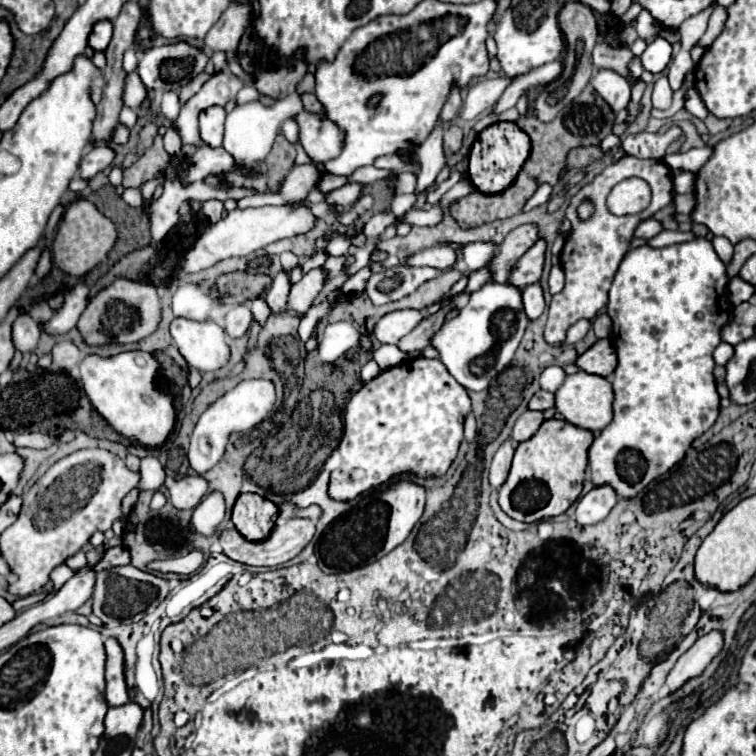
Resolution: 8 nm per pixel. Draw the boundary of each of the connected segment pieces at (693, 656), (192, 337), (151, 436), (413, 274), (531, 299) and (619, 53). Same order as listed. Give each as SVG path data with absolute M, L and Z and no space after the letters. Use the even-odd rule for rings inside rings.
M711 631L709 635L703 635L695 641L695 645L679 657L673 671L667 675L667 685L671 691L679 689L689 677L701 675L703 669L709 665L709 661L721 651L723 637L719 631Z
M177 317L171 321L171 337L185 357L189 367L215 371L229 359L229 347L225 343L225 331L213 321L191 321Z
M123 351L113 357L87 355L81 365L81 383L93 409L121 435L141 445L161 445L173 429L173 393L159 377L159 363L145 351Z
M401 263L383 273L371 275L363 293L373 305L393 303L411 295L419 285L437 277L437 273L439 271L431 267L407 267Z
M539 283L523 289L523 307L525 307L525 315L529 321L535 321L543 313L545 301L543 301L543 291Z
M603 39L593 49L593 65L595 67L613 69L613 71L621 73L623 77L627 77L627 63L631 57L633 57L633 53L627 47L615 49L609 43L605 43Z

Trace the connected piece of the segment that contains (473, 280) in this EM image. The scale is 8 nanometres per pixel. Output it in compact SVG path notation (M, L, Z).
M483 267L483 269L475 271L475 273L469 277L469 283L467 283L465 291L473 293L473 291L477 291L479 287L483 287L483 285L487 285L487 283L491 283L491 271L489 271L487 267Z

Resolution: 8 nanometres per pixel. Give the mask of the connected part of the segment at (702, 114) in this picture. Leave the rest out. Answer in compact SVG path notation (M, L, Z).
M691 87L691 89L687 89L687 99L685 99L685 109L693 115L693 117L699 117L699 119L705 119L707 115L709 115L709 111L707 111L707 107L705 107L705 103L701 101L701 97L699 97L699 93Z

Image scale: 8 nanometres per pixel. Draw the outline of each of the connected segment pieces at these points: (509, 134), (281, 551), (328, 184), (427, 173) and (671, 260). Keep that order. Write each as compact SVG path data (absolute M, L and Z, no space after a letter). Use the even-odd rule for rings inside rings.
M493 123L483 129L469 153L469 181L475 185L477 191L485 195L495 195L505 191L517 177L519 169L523 167L525 159L529 157L529 137L515 125L515 123Z
M289 519L283 525L277 525L271 535L265 541L247 541L235 527L223 529L219 535L219 545L223 549L223 555L227 555L233 561L239 561L243 565L253 565L253 567L279 567L287 561L291 561L295 555L303 551L303 547L313 539L315 535L315 525L309 519Z
M323 173L321 179L317 181L317 189L319 189L321 193L329 193L329 191L333 191L333 189L337 189L337 187L343 187L345 183L347 183L347 177L335 177L335 175L331 175L331 173Z
M435 127L425 143L417 147L417 159L421 165L421 173L417 175L415 193L421 195L427 191L439 175L439 169L447 167L447 157L443 153L443 129Z
M699 237L687 243L677 243L677 245L669 245L669 247L661 247L661 249L653 249L649 245L637 247L637 249L629 249L629 253L623 257L619 271L613 279L611 291L609 291L609 305L607 305L607 313L613 321L613 331L611 331L611 343L617 351L619 363L617 369L613 373L611 385L613 385L613 421L595 437L591 449L589 449L589 473L591 473L591 481L593 485L603 485L609 483L619 497L635 497L639 491L643 491L645 485L649 485L653 479L657 479L659 475L663 475L665 471L669 471L675 463L679 463L685 457L685 451L689 449L689 445L693 443L693 439L697 439L699 435L703 435L717 419L719 413L719 393L715 389L715 379L713 379L713 351L719 345L721 337L719 331L721 327L731 319L731 311L733 305L727 297L727 275L725 275L725 263L717 257L711 241ZM639 455L643 459L643 473L639 477Z

